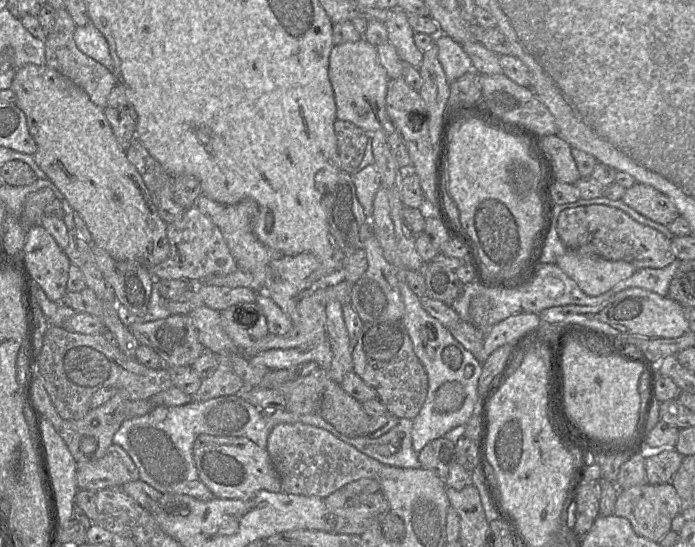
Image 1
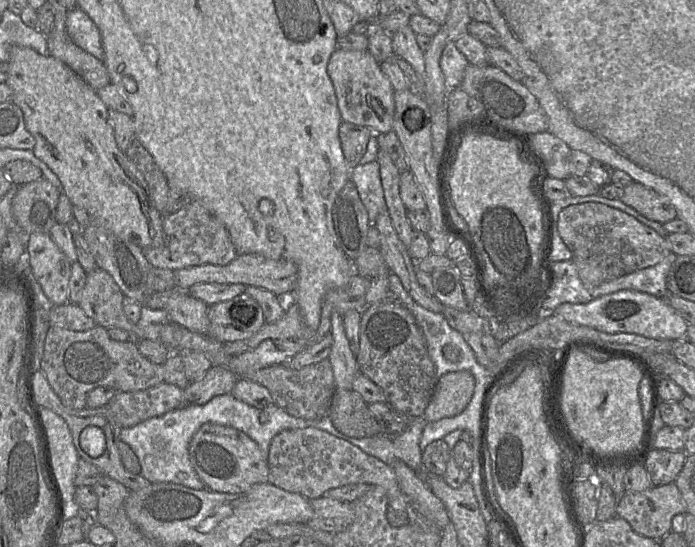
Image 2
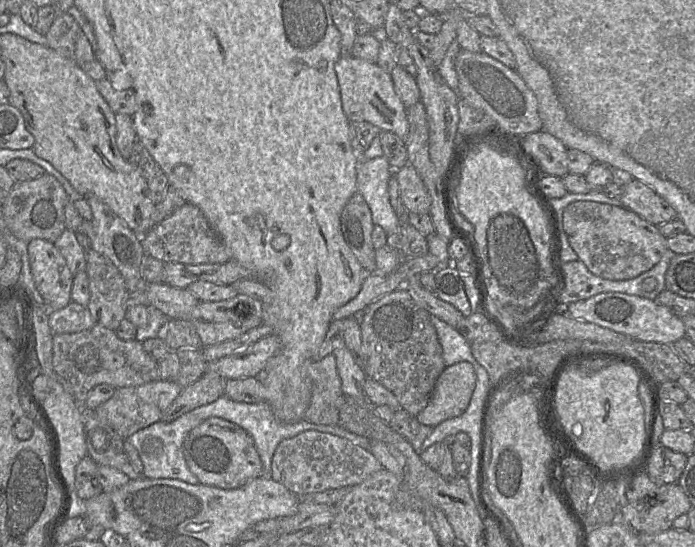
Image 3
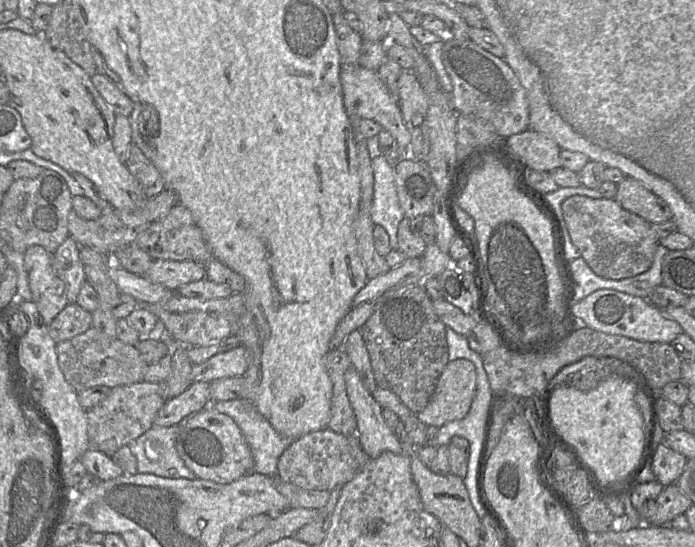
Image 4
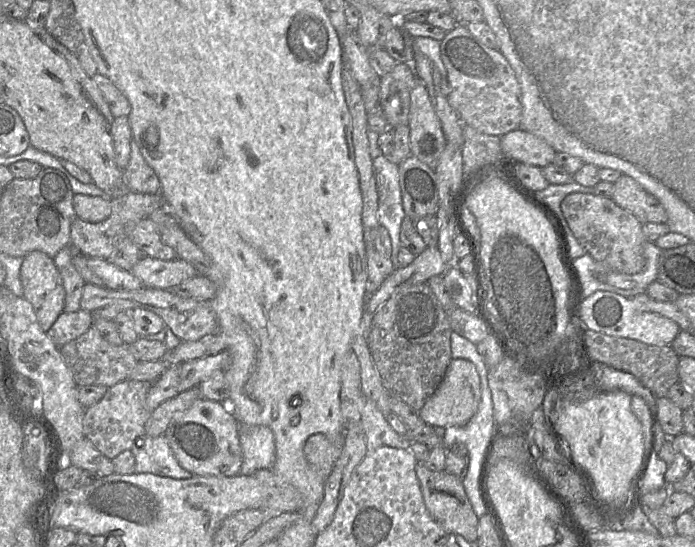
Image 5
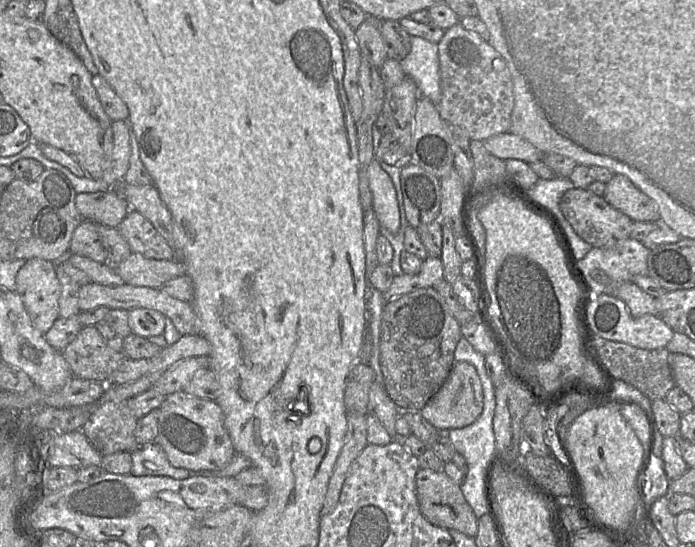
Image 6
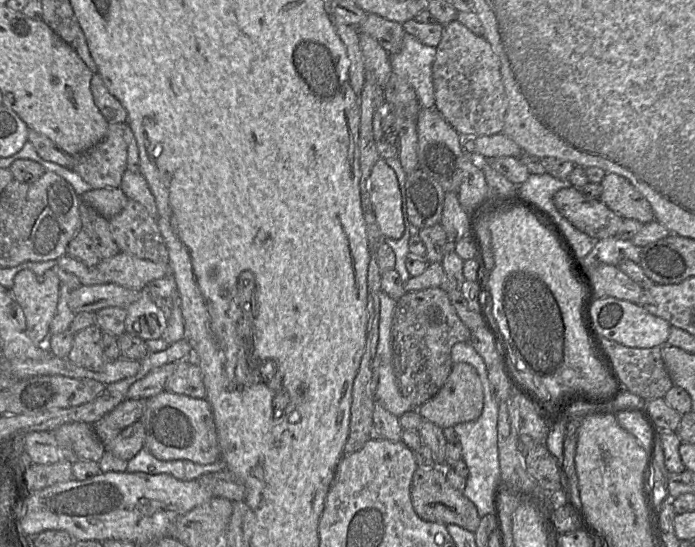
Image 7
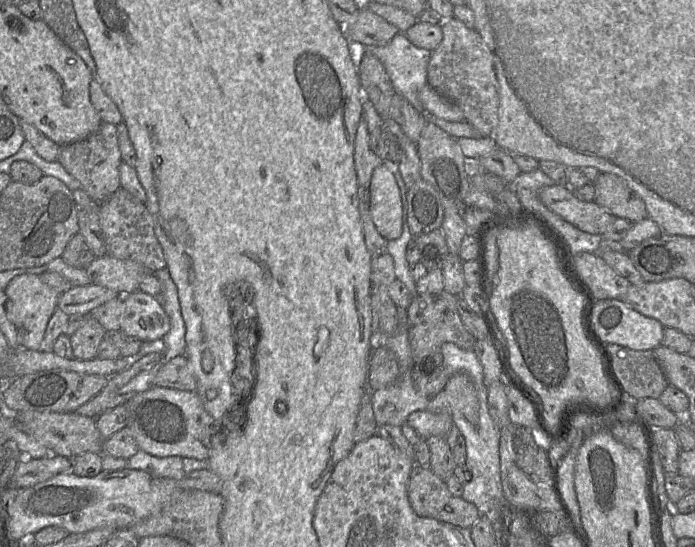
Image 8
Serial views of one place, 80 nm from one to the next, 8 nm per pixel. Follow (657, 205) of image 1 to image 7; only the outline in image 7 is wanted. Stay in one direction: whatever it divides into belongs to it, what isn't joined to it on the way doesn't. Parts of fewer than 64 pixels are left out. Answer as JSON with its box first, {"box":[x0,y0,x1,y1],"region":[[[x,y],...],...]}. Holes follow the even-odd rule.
{"box":[600,173,655,224],"region":[[[606,173],[600,184],[600,200],[623,219],[637,220],[642,224],[655,220],[648,200],[623,176]]]}

